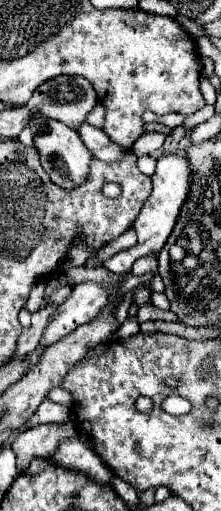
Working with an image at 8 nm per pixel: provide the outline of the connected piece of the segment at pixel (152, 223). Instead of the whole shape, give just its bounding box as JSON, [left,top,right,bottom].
[104,154,192,274]

